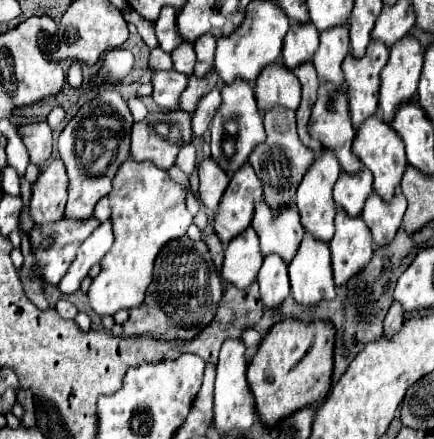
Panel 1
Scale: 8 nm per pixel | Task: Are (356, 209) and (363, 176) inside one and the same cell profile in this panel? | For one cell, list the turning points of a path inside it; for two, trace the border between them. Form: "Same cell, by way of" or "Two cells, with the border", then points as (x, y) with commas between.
Same cell, by way of (362, 188)

